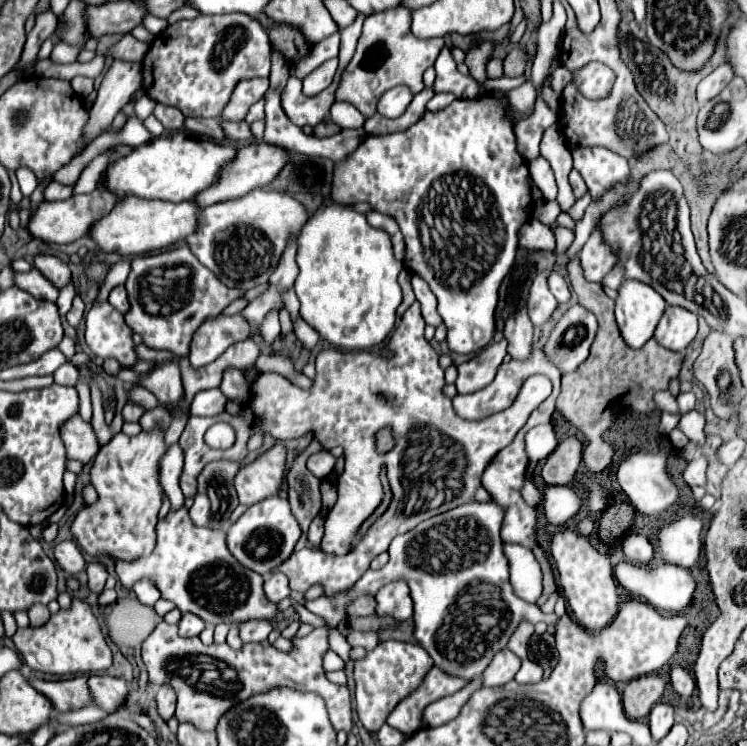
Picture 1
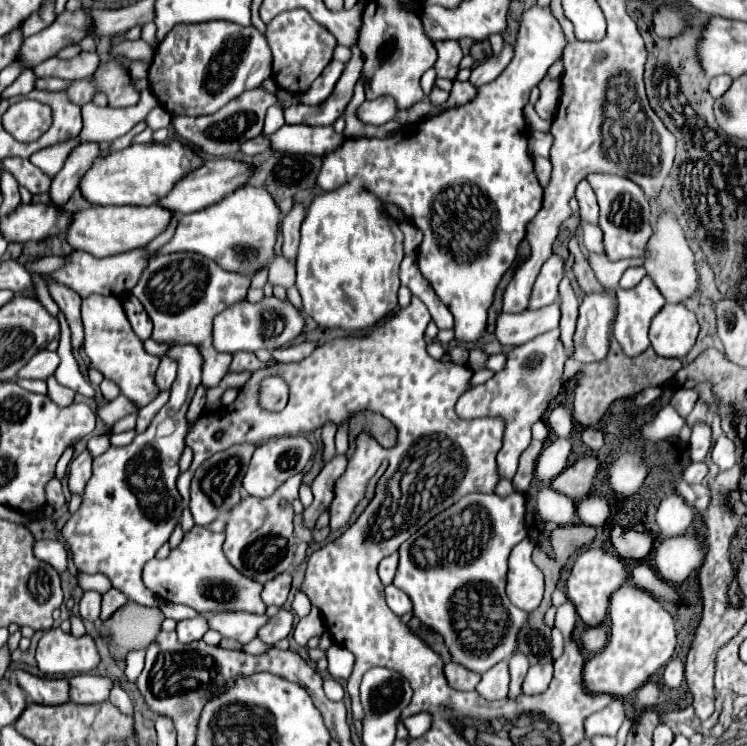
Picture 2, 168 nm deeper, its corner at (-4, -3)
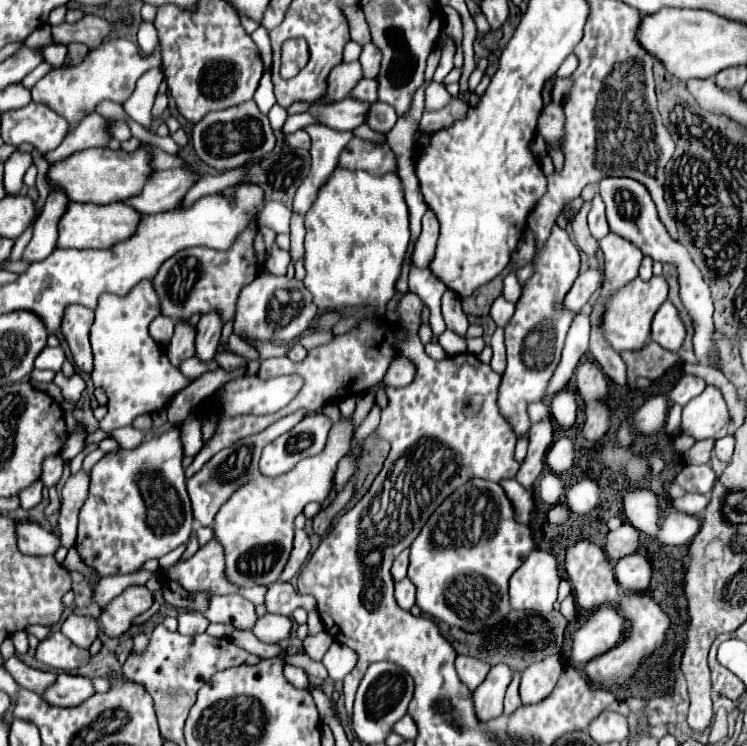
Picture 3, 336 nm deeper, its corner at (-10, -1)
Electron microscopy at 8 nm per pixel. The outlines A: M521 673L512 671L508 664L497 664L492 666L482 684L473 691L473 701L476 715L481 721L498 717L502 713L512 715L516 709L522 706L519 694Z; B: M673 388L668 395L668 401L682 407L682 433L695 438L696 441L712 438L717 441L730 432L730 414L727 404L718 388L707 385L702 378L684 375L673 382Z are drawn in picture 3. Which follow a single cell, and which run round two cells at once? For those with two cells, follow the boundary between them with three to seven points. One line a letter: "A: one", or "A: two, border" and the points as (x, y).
A: two, border (512, 671), (510, 682), (506, 687), (503, 698), (504, 712)
B: two, border (708, 385), (695, 397), (682, 407)

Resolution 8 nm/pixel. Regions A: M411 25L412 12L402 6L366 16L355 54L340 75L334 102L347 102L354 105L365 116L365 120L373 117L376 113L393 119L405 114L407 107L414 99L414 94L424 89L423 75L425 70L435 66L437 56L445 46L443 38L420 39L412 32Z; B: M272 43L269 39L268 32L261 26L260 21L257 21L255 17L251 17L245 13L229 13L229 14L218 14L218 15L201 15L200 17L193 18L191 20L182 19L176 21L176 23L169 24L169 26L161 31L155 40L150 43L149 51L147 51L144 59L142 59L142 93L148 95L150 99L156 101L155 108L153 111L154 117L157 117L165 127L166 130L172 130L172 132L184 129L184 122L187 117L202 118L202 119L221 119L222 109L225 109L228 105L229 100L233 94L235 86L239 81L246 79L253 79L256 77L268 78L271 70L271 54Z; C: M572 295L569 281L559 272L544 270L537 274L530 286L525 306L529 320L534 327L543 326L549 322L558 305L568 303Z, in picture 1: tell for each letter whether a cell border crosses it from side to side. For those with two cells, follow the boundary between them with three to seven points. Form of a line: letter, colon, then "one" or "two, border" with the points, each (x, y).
A: two, border (414, 93), (405, 85), (398, 84), (389, 88), (377, 101), (376, 110), (378, 112)
B: two, border (156, 103), (161, 102), (174, 106), (185, 118)
C: two, border (550, 272), (547, 276), (547, 286), (558, 304)

